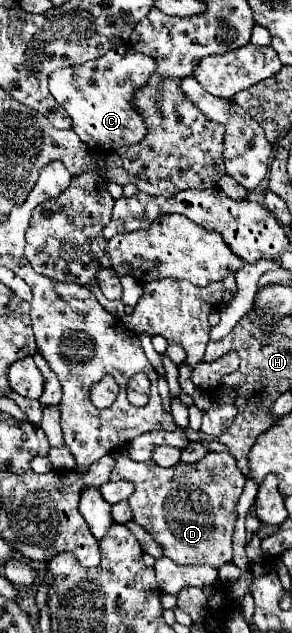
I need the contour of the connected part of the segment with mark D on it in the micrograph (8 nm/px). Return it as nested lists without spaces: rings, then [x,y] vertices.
[[[127,450],[113,452],[115,474],[109,476],[111,481],[129,480],[135,484],[135,494],[129,498],[135,522],[141,524],[163,548],[163,554],[179,566],[189,564],[209,564],[221,568],[231,562],[231,536],[237,520],[235,506],[245,486],[245,478],[235,466],[235,460],[229,452],[211,452],[209,458],[197,464],[177,464],[171,468],[161,468],[155,462],[133,462]]]

